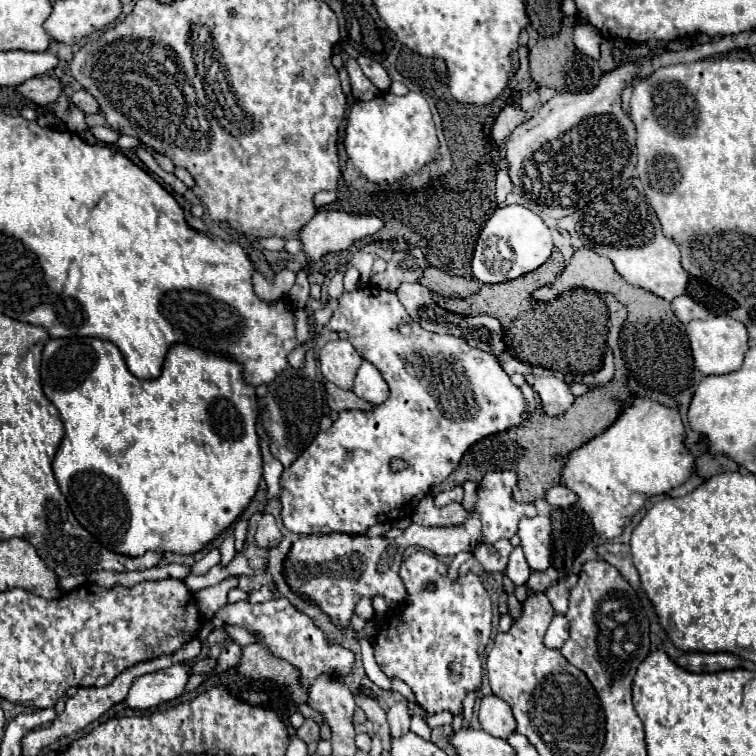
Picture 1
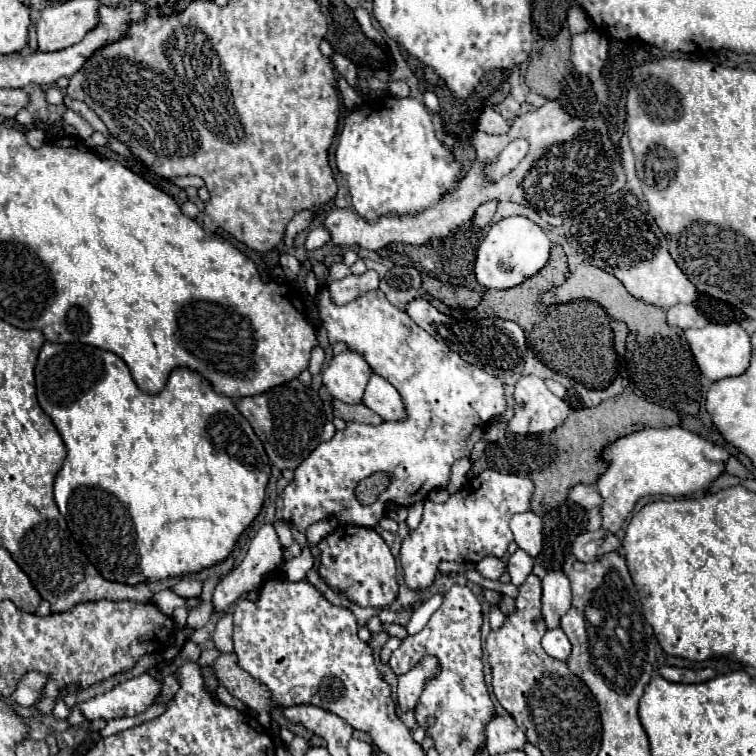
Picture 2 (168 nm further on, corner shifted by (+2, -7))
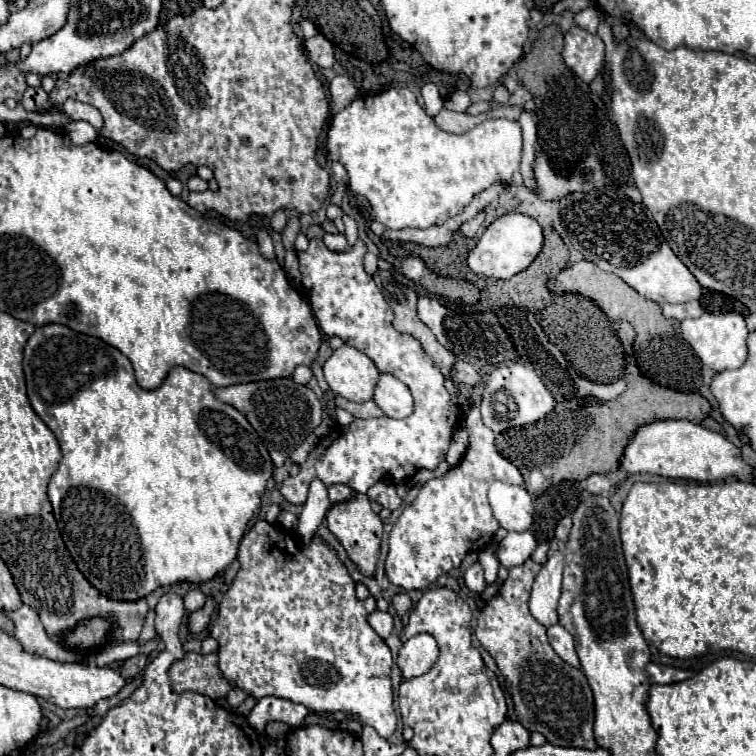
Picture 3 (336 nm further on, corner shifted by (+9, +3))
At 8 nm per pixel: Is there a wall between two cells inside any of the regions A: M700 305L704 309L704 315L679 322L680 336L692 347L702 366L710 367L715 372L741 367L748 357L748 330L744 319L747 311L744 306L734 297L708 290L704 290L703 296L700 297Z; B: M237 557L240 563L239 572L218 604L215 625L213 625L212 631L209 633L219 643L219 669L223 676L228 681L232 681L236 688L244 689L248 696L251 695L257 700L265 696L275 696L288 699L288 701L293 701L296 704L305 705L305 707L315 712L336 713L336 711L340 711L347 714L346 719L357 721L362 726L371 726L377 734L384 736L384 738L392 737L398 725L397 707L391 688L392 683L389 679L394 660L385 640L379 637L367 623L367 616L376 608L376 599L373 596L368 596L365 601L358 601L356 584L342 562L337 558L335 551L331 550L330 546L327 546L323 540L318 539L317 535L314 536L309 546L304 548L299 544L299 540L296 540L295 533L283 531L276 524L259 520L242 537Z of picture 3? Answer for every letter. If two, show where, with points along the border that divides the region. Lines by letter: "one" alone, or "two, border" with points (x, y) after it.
A: two, border (704, 312), (739, 311), (743, 315)
B: one

